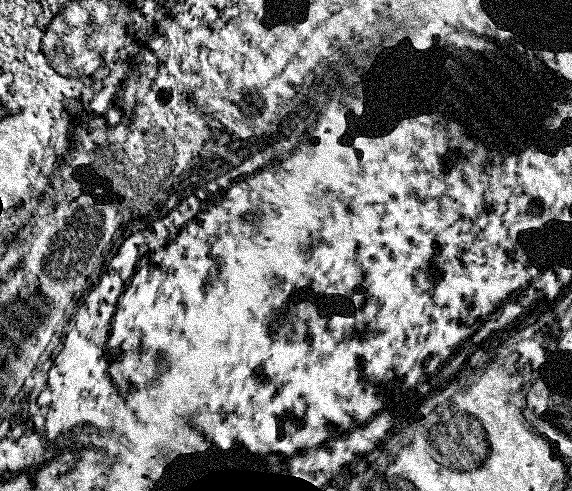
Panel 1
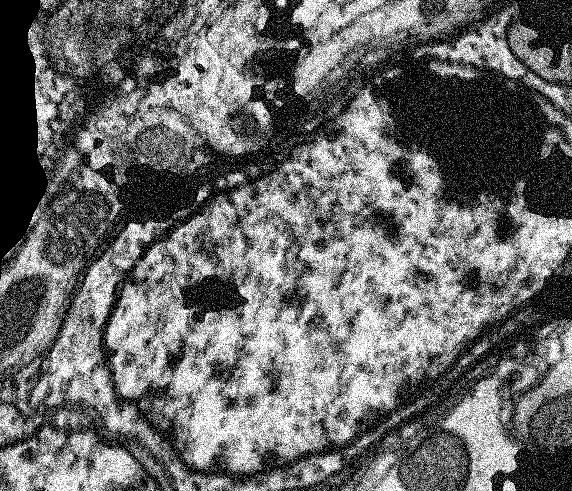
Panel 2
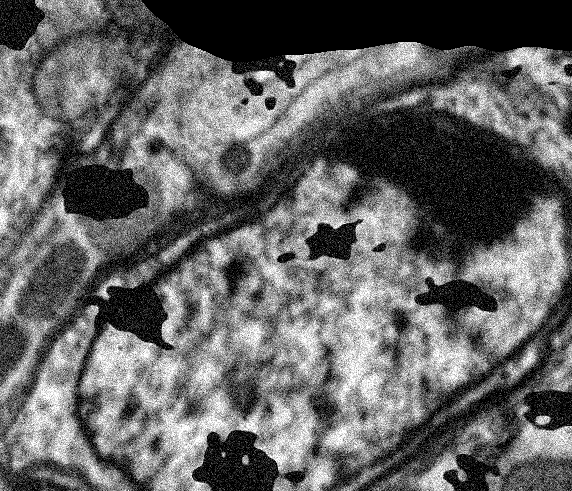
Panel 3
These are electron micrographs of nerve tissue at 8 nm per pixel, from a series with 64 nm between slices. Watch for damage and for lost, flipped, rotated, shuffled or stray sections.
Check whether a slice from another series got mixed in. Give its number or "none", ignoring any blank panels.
none

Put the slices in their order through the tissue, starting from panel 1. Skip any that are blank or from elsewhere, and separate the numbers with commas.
1, 3, 2

